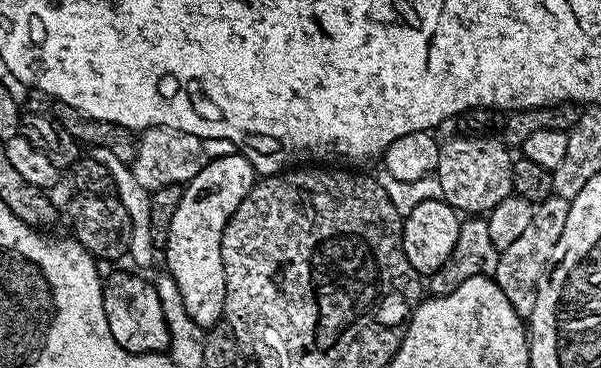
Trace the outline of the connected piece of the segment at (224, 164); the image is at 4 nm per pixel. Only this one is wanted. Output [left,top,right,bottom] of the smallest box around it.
[166,153,257,329]

